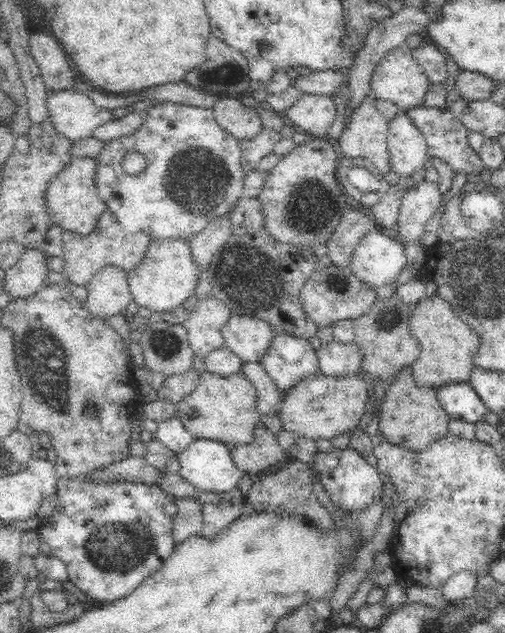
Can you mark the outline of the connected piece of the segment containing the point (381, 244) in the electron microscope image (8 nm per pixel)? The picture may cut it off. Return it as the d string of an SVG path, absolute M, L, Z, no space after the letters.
M379 226L372 231L368 231L368 234L360 239L349 261L356 276L374 284L376 287L396 280L406 263L408 263L406 260L406 243L400 241L400 239L394 239L391 235L386 235L384 229Z

